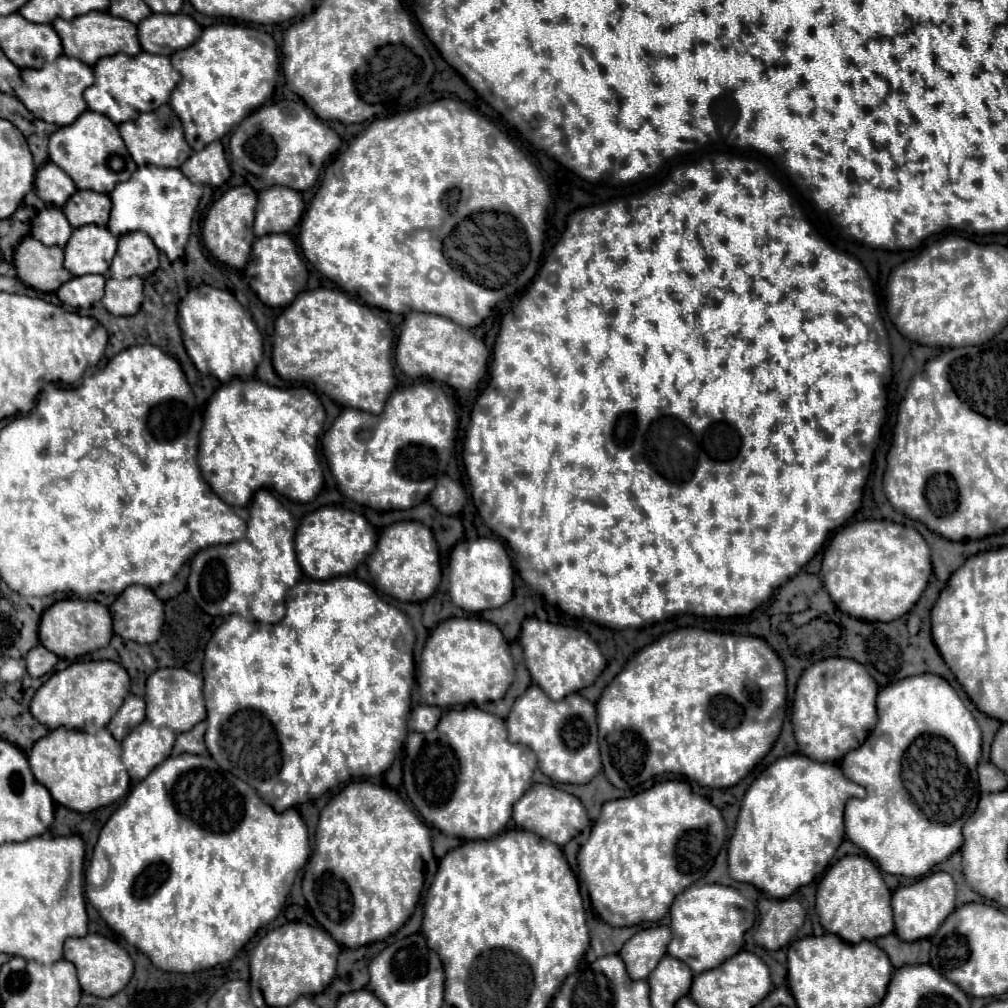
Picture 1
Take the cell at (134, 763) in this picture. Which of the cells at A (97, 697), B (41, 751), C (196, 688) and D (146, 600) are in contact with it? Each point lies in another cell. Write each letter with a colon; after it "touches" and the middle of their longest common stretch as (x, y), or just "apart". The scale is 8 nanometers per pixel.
A: apart
B: touches (124, 765)
C: touches (161, 726)
D: apart

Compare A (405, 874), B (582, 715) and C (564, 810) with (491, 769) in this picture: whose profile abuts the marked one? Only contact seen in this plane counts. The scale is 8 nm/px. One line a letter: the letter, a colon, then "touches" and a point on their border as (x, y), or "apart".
A: touches (417, 813)
B: touches (520, 743)
C: touches (518, 800)

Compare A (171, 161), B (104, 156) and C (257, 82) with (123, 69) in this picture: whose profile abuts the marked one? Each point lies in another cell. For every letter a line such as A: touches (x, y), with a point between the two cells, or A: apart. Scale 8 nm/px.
A: touches (152, 110)
B: touches (104, 115)
C: touches (178, 82)

